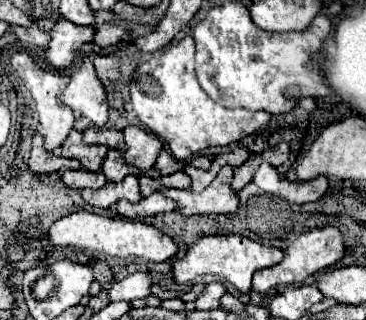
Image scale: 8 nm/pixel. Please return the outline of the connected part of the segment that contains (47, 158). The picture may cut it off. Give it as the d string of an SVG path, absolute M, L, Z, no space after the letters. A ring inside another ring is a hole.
M37 133L33 137L33 149L29 157L29 169L33 173L55 173L55 171L65 171L65 169L81 169L79 161L75 159L65 159L65 157L55 157L53 153L43 149L43 137Z

